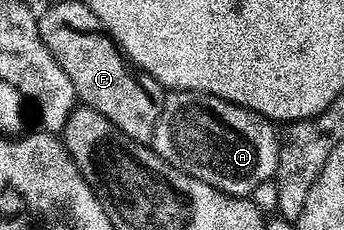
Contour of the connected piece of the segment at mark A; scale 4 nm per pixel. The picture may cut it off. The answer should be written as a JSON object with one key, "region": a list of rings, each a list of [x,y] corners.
{"region":[[[172,90],[165,95],[150,147],[170,166],[231,196],[248,198],[256,186],[275,177],[280,141],[272,128],[273,121],[249,108],[205,92]]]}

